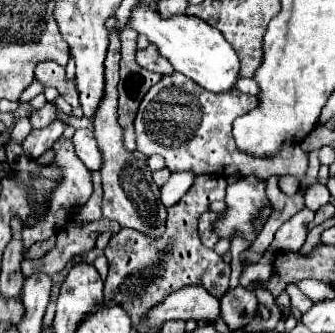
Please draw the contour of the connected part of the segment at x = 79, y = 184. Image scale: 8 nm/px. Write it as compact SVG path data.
M57 140L57 144L53 146L55 150L55 164L61 168L63 172L63 178L57 182L57 188L53 190L53 196L49 200L49 208L47 212L43 214L43 218L33 226L23 226L23 247L28 249L29 246L33 246L35 242L43 242L47 238L51 238L53 234L57 234L59 228L63 228L69 220L69 214L73 212L73 204L77 202L87 202L91 192L93 192L93 182L91 182L91 172L85 168L85 164L77 158L75 150L73 150L73 142L69 140Z

